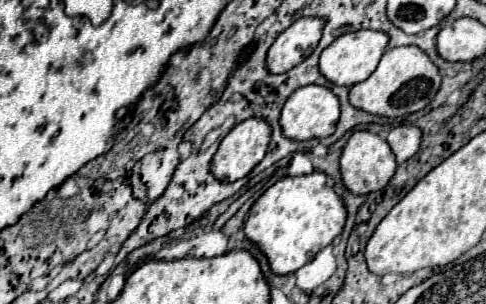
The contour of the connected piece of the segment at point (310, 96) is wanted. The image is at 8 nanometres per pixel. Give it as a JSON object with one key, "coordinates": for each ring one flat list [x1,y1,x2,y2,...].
{"coordinates":[[311,84,311,86,303,86,303,88,295,90,287,98,287,102,285,102,283,110,281,110,279,124,281,124,281,130,283,130,285,138,311,140,311,138,331,136,337,120,339,120,339,100,337,100,337,96,329,88]]}

